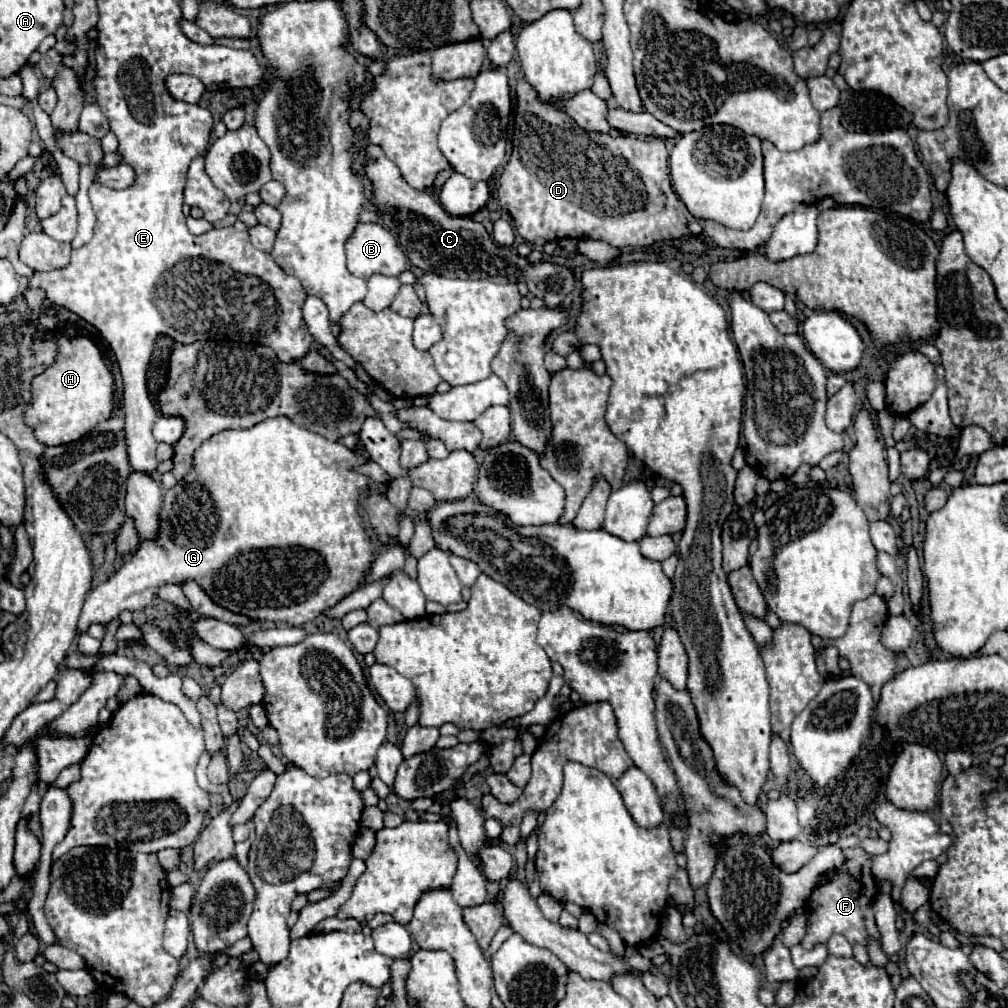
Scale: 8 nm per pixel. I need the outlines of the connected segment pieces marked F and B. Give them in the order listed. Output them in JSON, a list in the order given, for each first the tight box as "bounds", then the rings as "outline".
[{"bounds":[801,848,879,948],"outline":[[[847,848],[845,850],[845,864],[837,868],[829,882],[821,884],[813,890],[811,898],[807,900],[807,934],[801,940],[803,948],[813,948],[815,944],[825,944],[833,932],[845,936],[851,944],[859,942],[865,944],[867,936],[879,938],[871,902],[877,894],[877,884],[871,874],[871,856],[861,848]]]},{"bounds":[347,224,407,278],"outline":[[[357,224],[351,240],[347,240],[347,268],[359,278],[369,278],[375,272],[399,276],[407,268],[407,258],[387,228]]]}]

